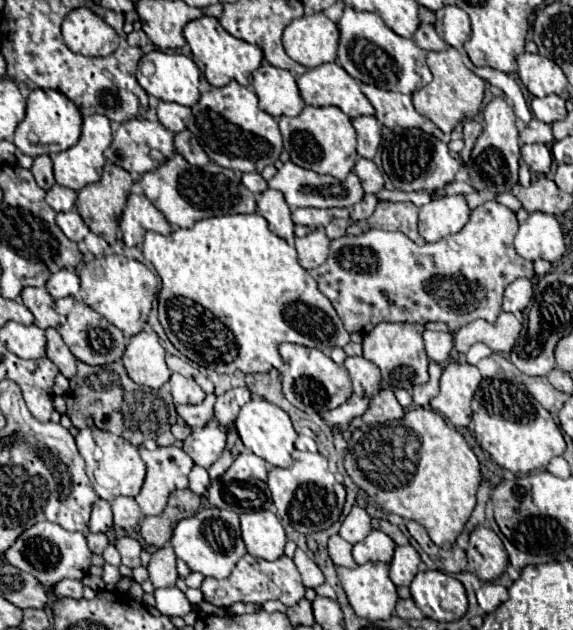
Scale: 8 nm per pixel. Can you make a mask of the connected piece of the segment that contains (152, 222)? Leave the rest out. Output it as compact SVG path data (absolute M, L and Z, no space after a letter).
M130 194L126 210L120 220L120 230L126 246L138 246L148 230L168 236L172 232L166 218L154 208L144 194Z

